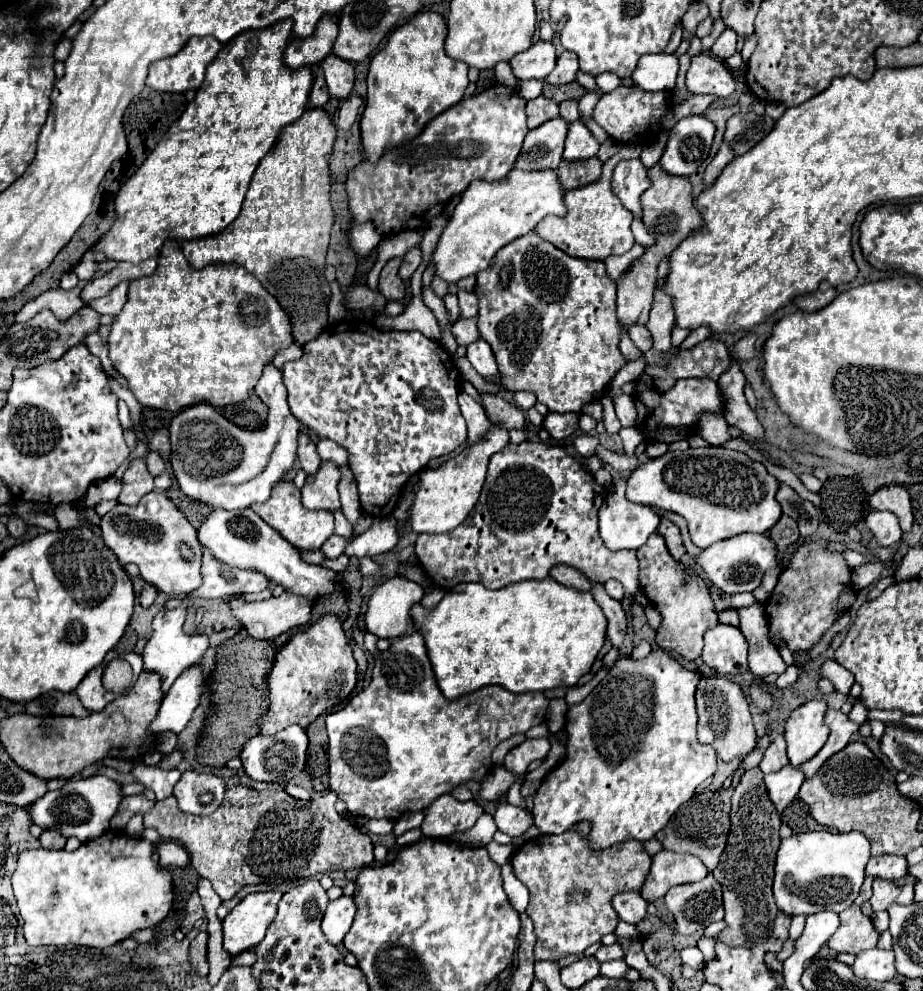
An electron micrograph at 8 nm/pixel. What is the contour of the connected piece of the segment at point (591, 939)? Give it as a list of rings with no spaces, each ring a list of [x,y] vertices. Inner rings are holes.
[[[581,824],[581,828],[577,828],[577,832],[569,830],[569,832],[559,834],[559,836],[529,840],[511,858],[515,876],[531,892],[527,914],[535,924],[535,938],[537,938],[535,958],[537,960],[557,962],[565,954],[581,954],[587,946],[599,942],[601,936],[613,932],[617,926],[617,912],[611,906],[611,898],[617,892],[629,892],[629,890],[639,892],[645,876],[649,874],[651,856],[645,852],[643,842],[629,840],[629,842],[611,846],[611,848],[601,850],[601,852],[591,852],[591,850],[587,850],[587,844],[585,844],[587,842],[585,832],[587,832],[587,826]]]

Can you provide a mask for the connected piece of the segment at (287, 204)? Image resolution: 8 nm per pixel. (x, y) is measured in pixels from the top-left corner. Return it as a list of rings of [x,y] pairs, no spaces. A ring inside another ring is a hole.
[[[307,108],[301,118],[293,124],[287,124],[273,148],[259,162],[249,192],[245,196],[241,214],[219,234],[183,242],[183,254],[193,268],[205,268],[209,264],[243,264],[249,272],[257,276],[257,280],[271,292],[283,310],[291,316],[293,322],[293,338],[299,346],[317,338],[327,326],[327,304],[331,300],[331,286],[325,280],[325,256],[329,244],[329,230],[333,226],[333,210],[329,202],[331,176],[329,176],[329,160],[333,154],[333,142],[337,136],[337,128],[333,126],[329,114],[323,108]]]

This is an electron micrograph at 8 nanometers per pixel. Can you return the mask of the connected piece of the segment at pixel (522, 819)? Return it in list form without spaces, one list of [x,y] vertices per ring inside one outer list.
[[[503,802],[497,806],[495,812],[495,824],[501,832],[517,838],[521,836],[531,824],[533,824],[533,816],[527,810],[521,810],[509,802]]]

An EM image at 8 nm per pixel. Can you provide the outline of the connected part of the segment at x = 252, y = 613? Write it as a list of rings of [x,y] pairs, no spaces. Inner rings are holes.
[[[283,592],[279,596],[273,596],[263,602],[245,602],[239,594],[233,594],[227,598],[227,604],[231,608],[231,614],[235,620],[239,620],[243,626],[247,626],[247,632],[257,640],[273,640],[279,634],[303,626],[311,620],[311,602],[305,600],[305,596]]]

